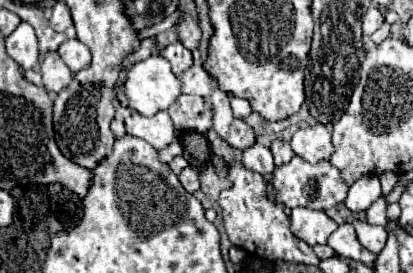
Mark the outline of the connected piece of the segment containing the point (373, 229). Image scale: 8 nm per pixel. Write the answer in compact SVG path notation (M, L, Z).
M354 221L352 223L358 235L358 241L372 251L374 255L378 255L384 249L384 243L388 241L388 231L386 227L378 227L378 225L368 225L366 221Z

